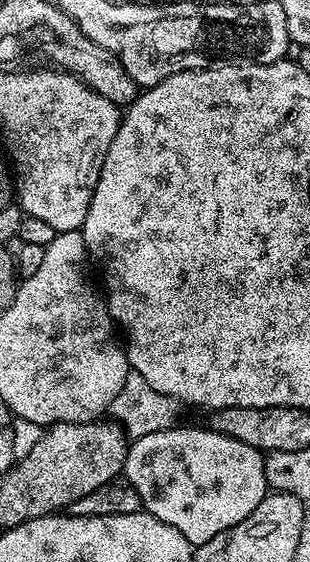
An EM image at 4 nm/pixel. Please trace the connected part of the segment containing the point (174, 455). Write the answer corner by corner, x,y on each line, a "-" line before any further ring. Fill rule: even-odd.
173,425
158,433
131,440
128,456
124,458
123,478
136,490
143,510
158,521
178,529
182,537
193,545
210,541
226,529
246,521
254,509
269,494
270,488
264,472
264,455
248,443
204,427

